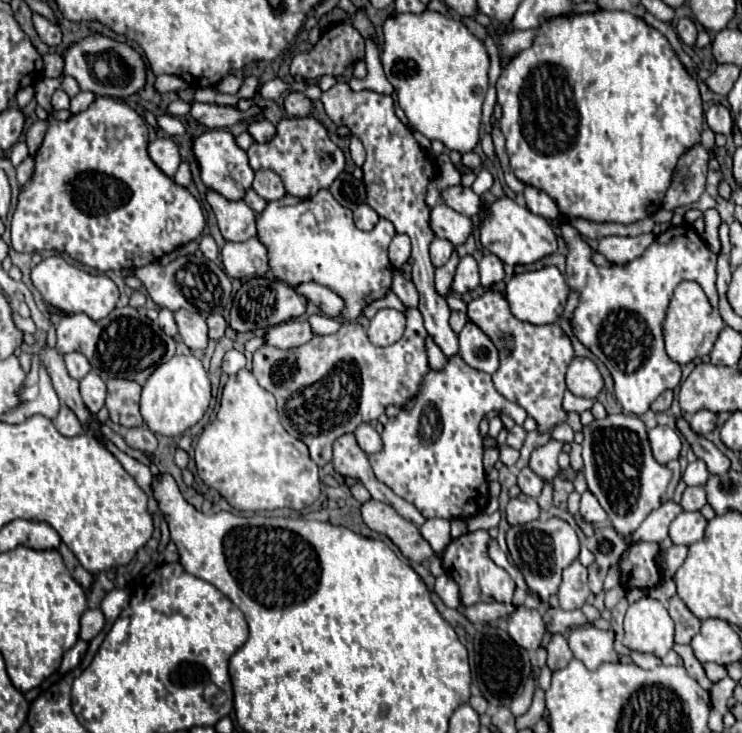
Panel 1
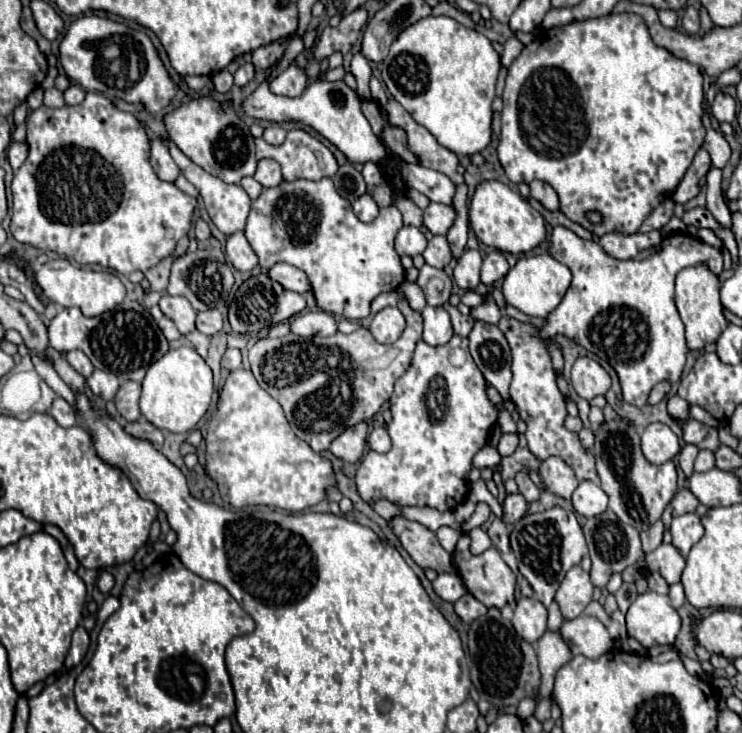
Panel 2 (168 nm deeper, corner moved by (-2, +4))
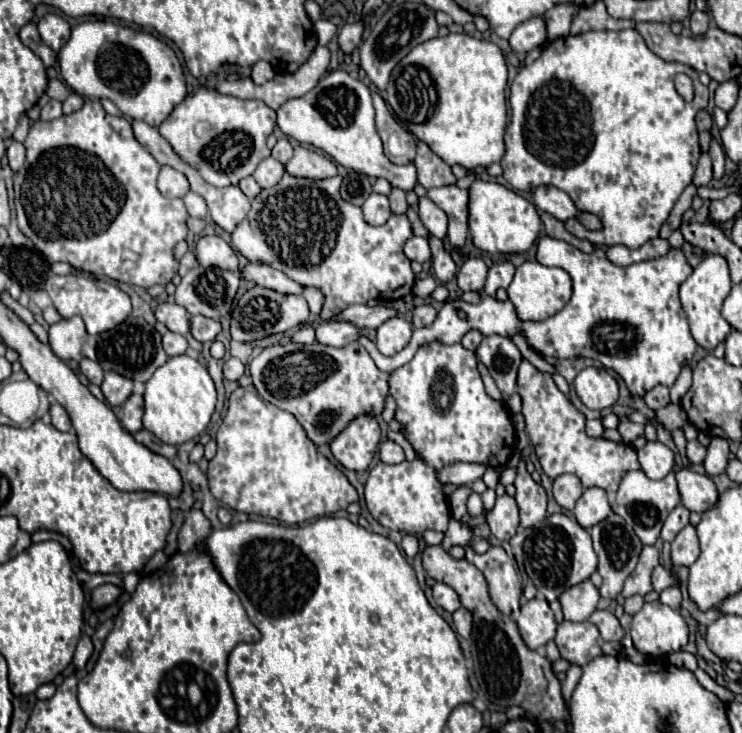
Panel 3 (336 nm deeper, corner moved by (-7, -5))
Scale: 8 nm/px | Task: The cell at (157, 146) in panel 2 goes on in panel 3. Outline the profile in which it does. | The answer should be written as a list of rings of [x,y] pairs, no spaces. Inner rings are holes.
[[[163,166],[159,172],[159,192],[167,198],[183,198],[189,192],[187,178],[171,166]]]

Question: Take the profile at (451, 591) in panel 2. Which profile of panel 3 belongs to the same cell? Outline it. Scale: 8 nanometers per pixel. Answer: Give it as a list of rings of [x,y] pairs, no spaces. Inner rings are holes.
[[[437,582],[437,584],[433,586],[433,598],[435,598],[435,602],[437,602],[441,608],[445,608],[447,612],[455,612],[455,610],[461,606],[457,592],[455,592],[453,588],[449,588],[447,584],[443,584],[443,582]]]

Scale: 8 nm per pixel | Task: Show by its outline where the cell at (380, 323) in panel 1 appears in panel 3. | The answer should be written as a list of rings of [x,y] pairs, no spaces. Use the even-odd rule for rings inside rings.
[[[391,318],[377,328],[377,348],[385,356],[393,356],[403,350],[411,340],[411,324],[405,318]]]

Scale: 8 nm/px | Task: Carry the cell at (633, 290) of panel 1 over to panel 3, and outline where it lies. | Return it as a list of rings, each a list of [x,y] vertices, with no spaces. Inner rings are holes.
[[[545,236],[537,242],[535,258],[537,258],[539,264],[553,264],[557,268],[563,268],[573,278],[573,296],[571,296],[571,300],[567,302],[565,308],[561,308],[557,314],[549,316],[547,320],[523,322],[523,320],[519,320],[519,316],[515,312],[515,306],[509,300],[499,302],[491,296],[483,296],[479,304],[467,304],[463,300],[445,302],[443,308],[439,310],[437,320],[433,322],[433,326],[413,330],[411,342],[401,352],[397,352],[395,356],[383,356],[377,350],[377,346],[365,336],[361,336],[359,342],[367,348],[367,352],[371,354],[371,358],[375,360],[375,364],[381,372],[393,372],[393,370],[401,368],[403,364],[407,364],[413,358],[413,354],[417,352],[419,346],[429,344],[433,340],[441,340],[443,344],[455,344],[455,342],[461,342],[461,338],[469,330],[479,330],[483,336],[499,334],[499,336],[505,336],[505,338],[513,338],[515,334],[521,334],[527,340],[527,344],[537,354],[541,354],[543,358],[579,358],[581,356],[581,358],[599,360],[605,368],[613,368],[625,380],[631,394],[643,396],[647,390],[651,390],[657,384],[673,386],[673,382],[677,380],[677,376],[681,372],[681,366],[685,362],[691,362],[693,352],[697,348],[697,344],[695,344],[695,340],[689,332],[689,324],[685,320],[681,300],[679,300],[679,286],[691,274],[691,266],[689,266],[687,256],[683,254],[681,248],[671,248],[667,252],[667,256],[661,256],[661,258],[655,258],[655,260],[647,260],[647,262],[639,262],[639,264],[631,264],[631,266],[615,266],[607,260],[603,248],[595,248],[591,254],[585,254],[585,252],[573,248],[571,244],[563,242],[563,240],[555,240],[555,238]],[[459,312],[465,312],[467,318],[461,318]]]

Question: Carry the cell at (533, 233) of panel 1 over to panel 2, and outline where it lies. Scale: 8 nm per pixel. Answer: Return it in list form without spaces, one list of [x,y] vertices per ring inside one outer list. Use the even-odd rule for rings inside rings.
[[[484,181],[476,187],[470,205],[470,227],[476,237],[490,247],[500,249],[502,253],[528,253],[538,247],[546,239],[546,223],[544,217],[520,197],[520,193],[512,191],[508,185],[500,181]]]

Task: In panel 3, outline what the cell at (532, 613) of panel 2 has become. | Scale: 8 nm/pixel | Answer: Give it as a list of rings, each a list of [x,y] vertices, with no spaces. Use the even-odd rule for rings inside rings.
[[[535,596],[533,600],[527,600],[521,606],[517,626],[525,644],[531,650],[537,650],[539,646],[545,646],[549,640],[555,638],[557,622],[553,618],[553,610],[549,608],[547,600],[543,596]]]

